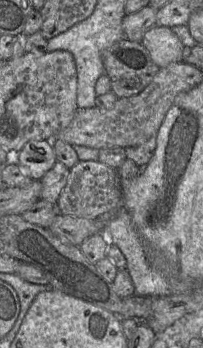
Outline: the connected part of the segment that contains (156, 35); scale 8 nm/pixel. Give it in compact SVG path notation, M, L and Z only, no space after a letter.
M154 25L144 34L141 44L159 68L182 62L184 45L169 27Z

